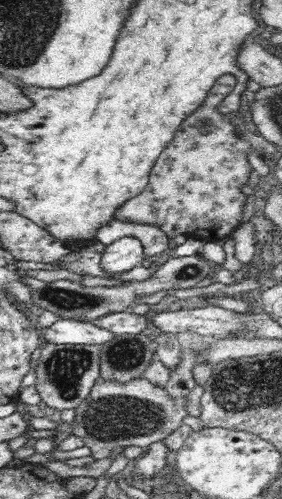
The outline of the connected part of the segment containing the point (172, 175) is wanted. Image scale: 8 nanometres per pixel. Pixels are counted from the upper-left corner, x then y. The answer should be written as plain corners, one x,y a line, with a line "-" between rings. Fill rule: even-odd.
231,74
221,76
216,84
209,91
205,98
205,105
197,108
181,123
177,129
177,135
173,137
173,143
165,147
165,153
157,159
153,173
149,177
148,187
136,197
133,197
123,206
115,209
116,218
119,221
132,221
143,225
158,225
169,238
176,235
185,235
191,238
198,238
205,242
213,242
218,239
228,238
231,233
243,222
243,207
248,203
248,196
241,192
241,187
249,184
249,173
252,167
249,163
249,155
255,153
251,145
240,139
235,127
230,121
230,115
223,114
217,110
217,105
229,95
234,89
235,77
-
209,119
215,129
209,135
203,135
199,131
199,121

